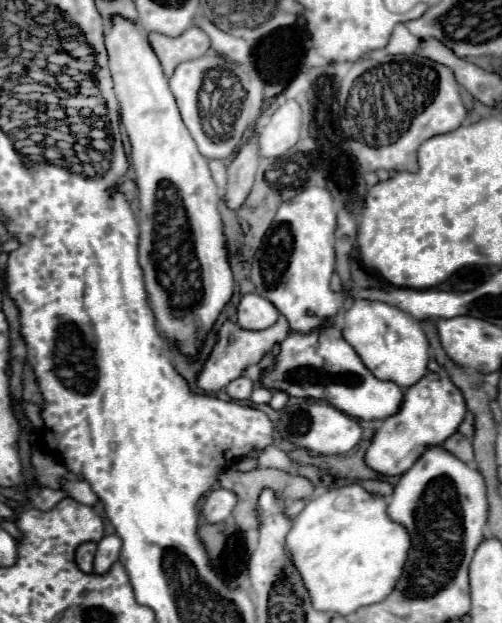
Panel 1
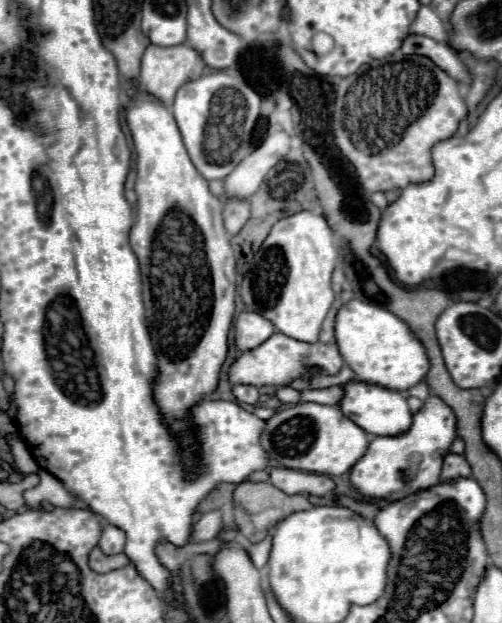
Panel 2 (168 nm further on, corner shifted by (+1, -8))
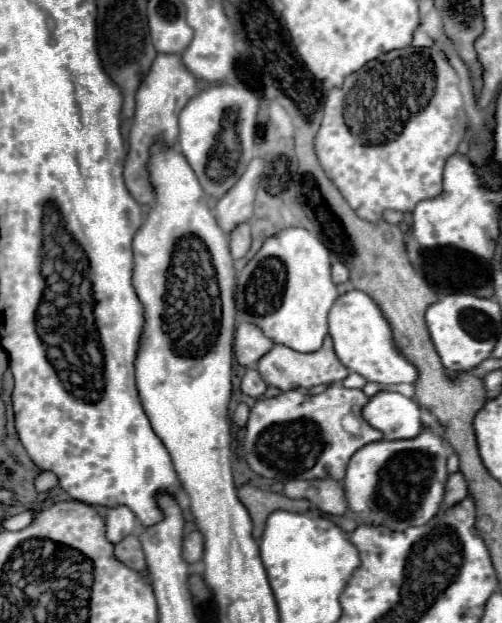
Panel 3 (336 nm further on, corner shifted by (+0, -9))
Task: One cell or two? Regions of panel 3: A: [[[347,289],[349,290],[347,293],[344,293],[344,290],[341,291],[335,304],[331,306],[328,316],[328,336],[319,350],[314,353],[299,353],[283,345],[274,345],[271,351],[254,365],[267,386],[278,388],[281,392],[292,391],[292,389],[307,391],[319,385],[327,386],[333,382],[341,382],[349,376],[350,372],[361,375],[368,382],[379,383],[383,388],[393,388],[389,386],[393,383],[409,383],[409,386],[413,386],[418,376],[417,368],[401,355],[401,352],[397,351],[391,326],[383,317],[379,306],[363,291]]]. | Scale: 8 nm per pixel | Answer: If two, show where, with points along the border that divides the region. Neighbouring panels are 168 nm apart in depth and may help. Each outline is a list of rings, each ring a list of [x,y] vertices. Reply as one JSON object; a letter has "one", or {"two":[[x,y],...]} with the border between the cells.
{"A":{"two":[[328,336],[338,360],[349,372]]}}

